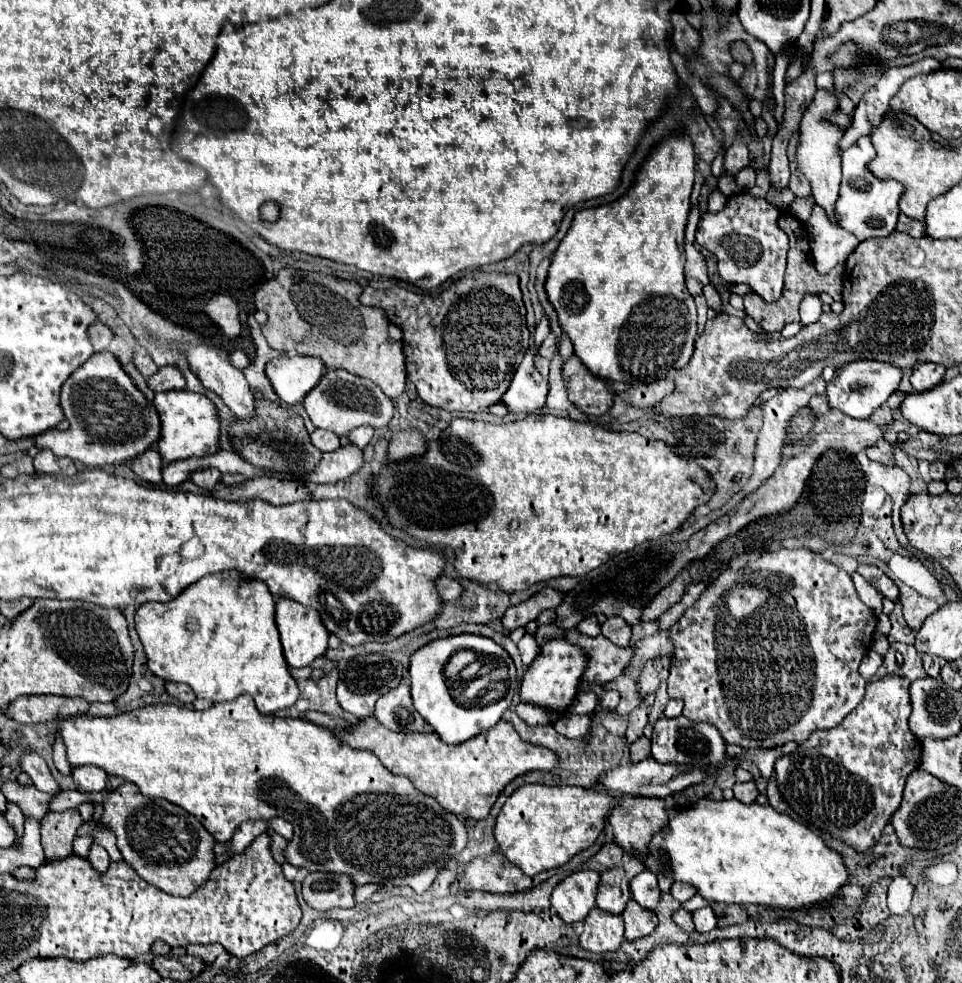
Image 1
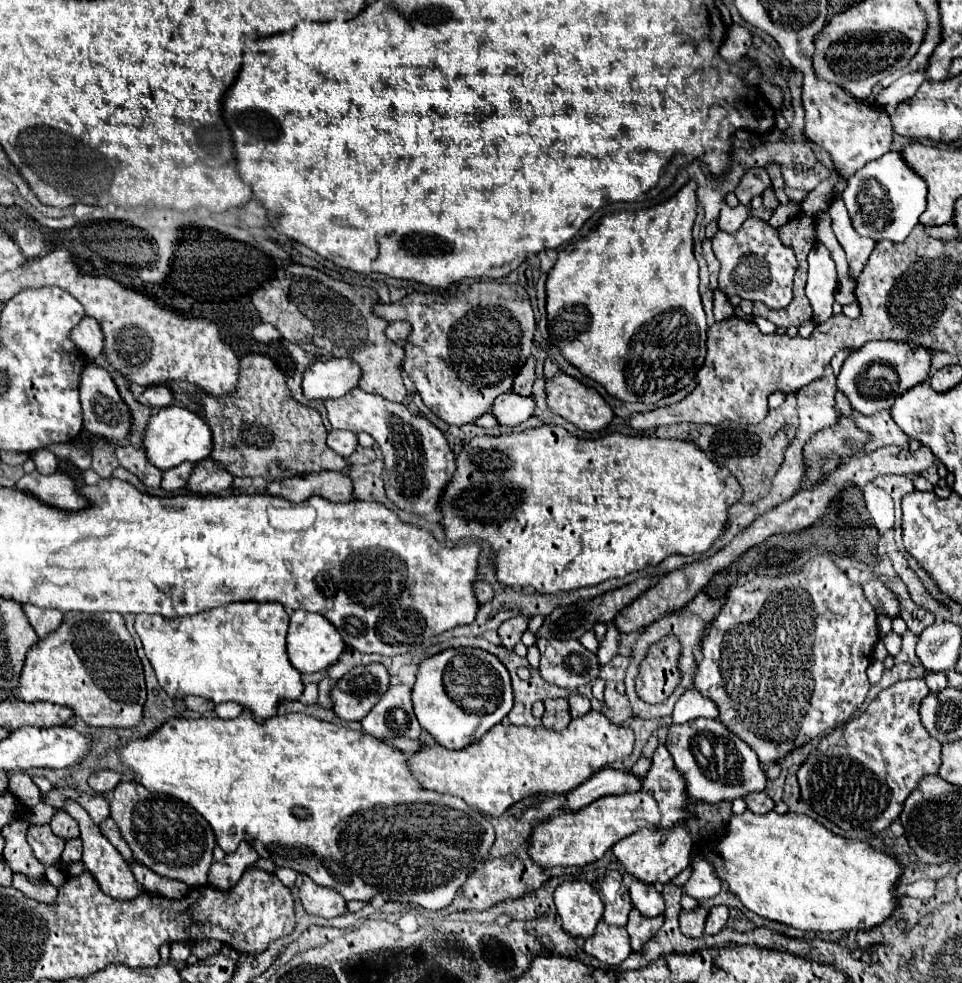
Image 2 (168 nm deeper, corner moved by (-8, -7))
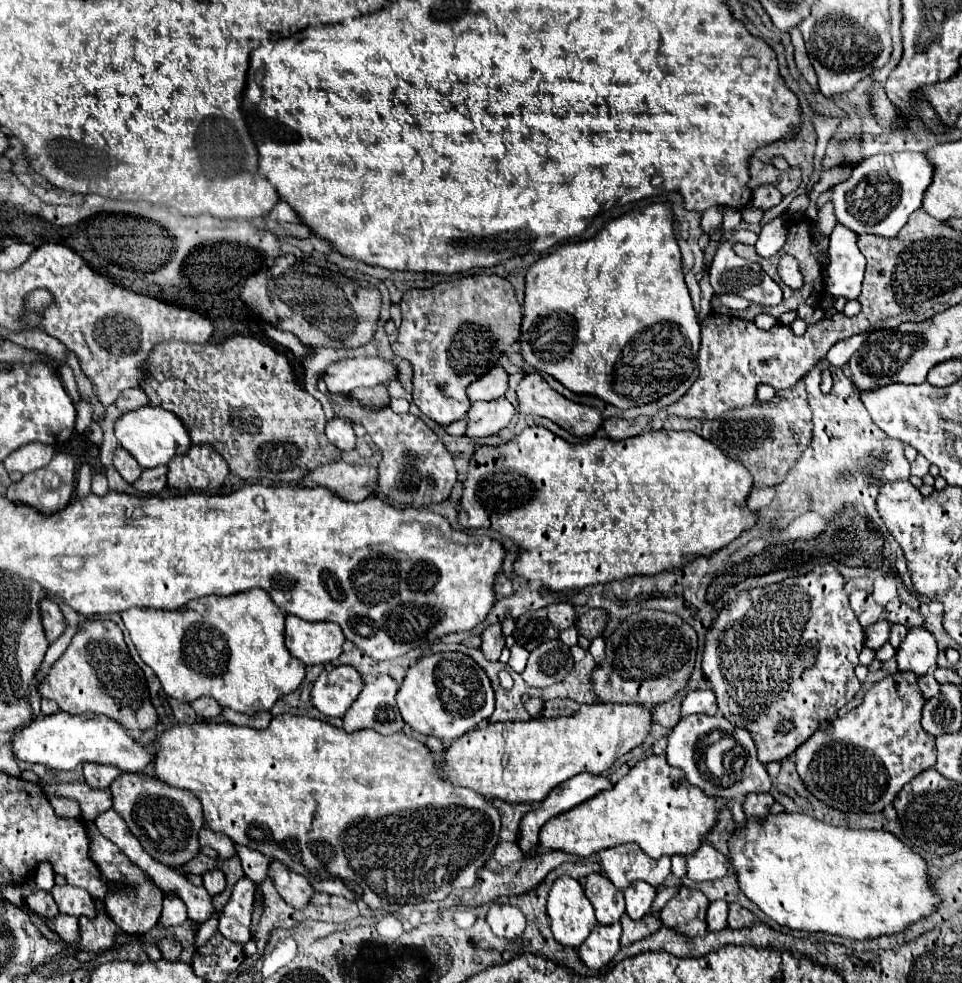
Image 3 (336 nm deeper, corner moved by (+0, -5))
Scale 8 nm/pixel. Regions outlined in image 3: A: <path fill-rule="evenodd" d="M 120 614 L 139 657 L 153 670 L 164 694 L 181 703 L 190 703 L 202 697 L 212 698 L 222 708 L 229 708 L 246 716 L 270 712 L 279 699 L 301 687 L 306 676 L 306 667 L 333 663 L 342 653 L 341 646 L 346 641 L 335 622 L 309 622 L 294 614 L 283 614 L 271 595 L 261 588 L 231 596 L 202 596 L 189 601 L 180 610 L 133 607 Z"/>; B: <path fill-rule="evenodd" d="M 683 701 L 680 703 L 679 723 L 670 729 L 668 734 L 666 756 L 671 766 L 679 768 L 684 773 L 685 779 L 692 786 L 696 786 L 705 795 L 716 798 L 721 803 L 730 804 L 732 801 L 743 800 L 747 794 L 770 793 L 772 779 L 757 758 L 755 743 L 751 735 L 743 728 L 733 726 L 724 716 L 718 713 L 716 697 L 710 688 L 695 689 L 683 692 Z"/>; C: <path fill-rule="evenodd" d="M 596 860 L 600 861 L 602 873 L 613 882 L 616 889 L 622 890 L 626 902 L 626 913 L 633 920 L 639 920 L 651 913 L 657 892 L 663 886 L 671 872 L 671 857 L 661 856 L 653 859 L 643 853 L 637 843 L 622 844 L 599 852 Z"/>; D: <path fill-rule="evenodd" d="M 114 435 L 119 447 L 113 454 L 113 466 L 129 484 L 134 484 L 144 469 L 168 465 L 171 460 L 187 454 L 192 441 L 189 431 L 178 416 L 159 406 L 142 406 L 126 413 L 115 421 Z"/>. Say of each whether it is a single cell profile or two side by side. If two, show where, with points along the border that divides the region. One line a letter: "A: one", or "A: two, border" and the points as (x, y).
A: two, border (286, 615), (283, 622), (283, 644), (286, 650), (305, 667)
B: two, border (717, 713), (713, 715), (690, 713), (682, 717)
C: two, border (657, 889), (646, 881), (637, 879), (622, 890)
D: two, border (119, 445), (126, 449), (143, 469)

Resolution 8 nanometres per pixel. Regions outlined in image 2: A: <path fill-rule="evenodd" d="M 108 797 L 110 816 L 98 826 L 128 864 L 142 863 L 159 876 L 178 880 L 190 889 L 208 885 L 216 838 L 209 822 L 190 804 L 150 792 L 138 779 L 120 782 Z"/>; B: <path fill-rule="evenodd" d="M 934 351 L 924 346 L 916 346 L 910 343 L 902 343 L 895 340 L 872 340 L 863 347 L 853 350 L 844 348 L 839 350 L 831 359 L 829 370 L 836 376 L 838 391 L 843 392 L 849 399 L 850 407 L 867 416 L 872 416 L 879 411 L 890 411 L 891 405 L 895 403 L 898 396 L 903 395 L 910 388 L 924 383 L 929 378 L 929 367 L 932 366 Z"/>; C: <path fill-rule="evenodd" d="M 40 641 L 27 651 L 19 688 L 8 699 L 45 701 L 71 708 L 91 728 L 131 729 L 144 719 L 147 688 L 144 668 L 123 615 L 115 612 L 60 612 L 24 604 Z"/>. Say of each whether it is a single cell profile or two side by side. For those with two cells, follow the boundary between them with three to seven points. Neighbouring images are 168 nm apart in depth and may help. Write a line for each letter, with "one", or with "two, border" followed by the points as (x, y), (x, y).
A: two, border (110, 815), (118, 827), (121, 837), (138, 862)
B: two, border (854, 351), (844, 360), (836, 377)
C: two, border (64, 613), (58, 627), (40, 639)

